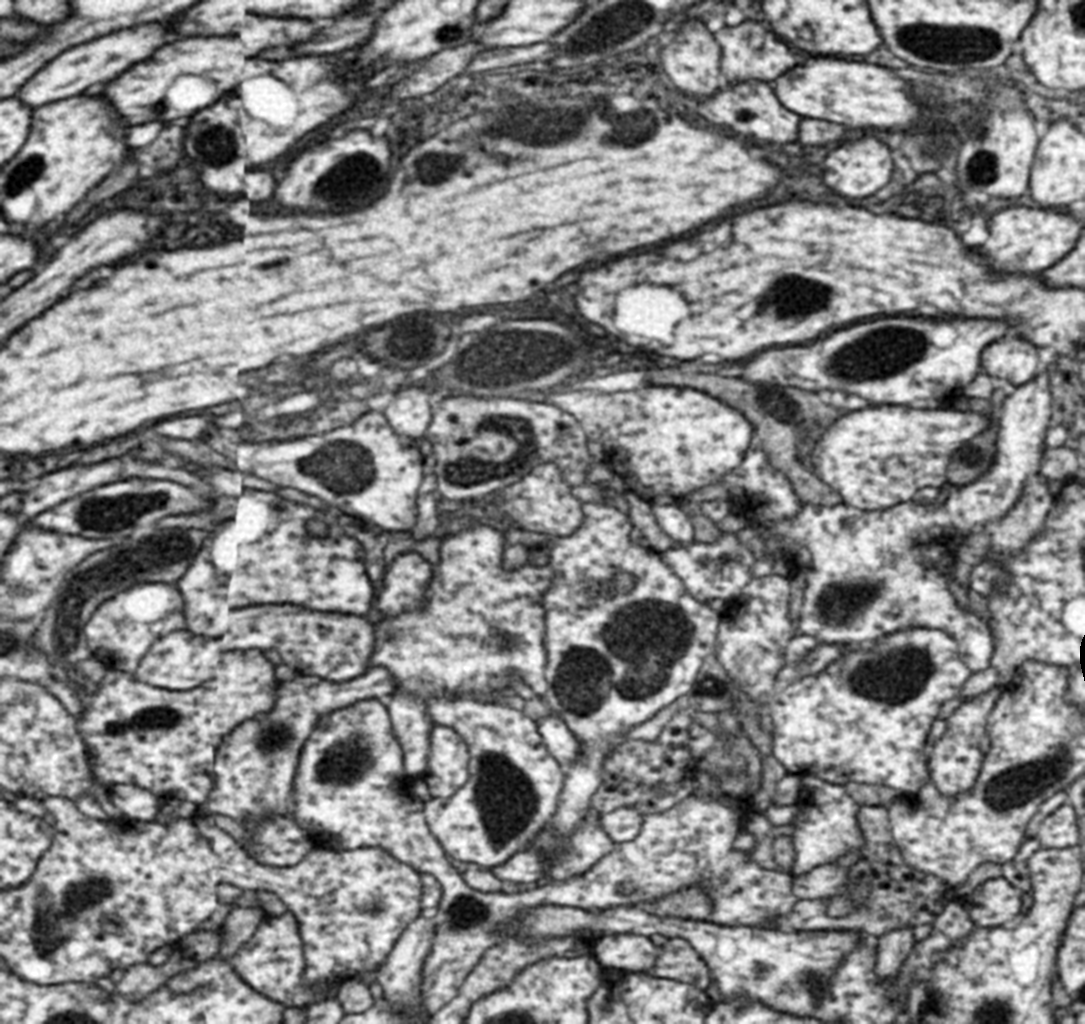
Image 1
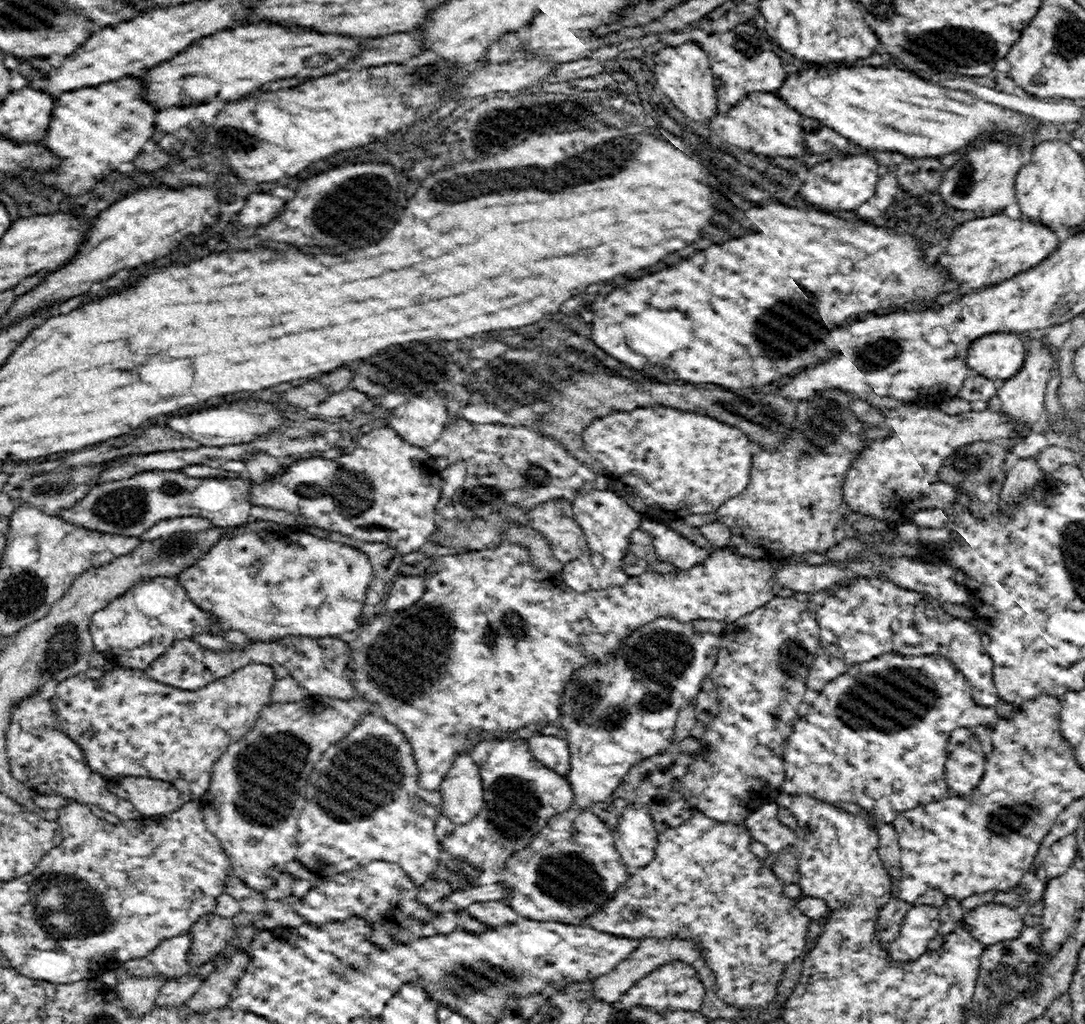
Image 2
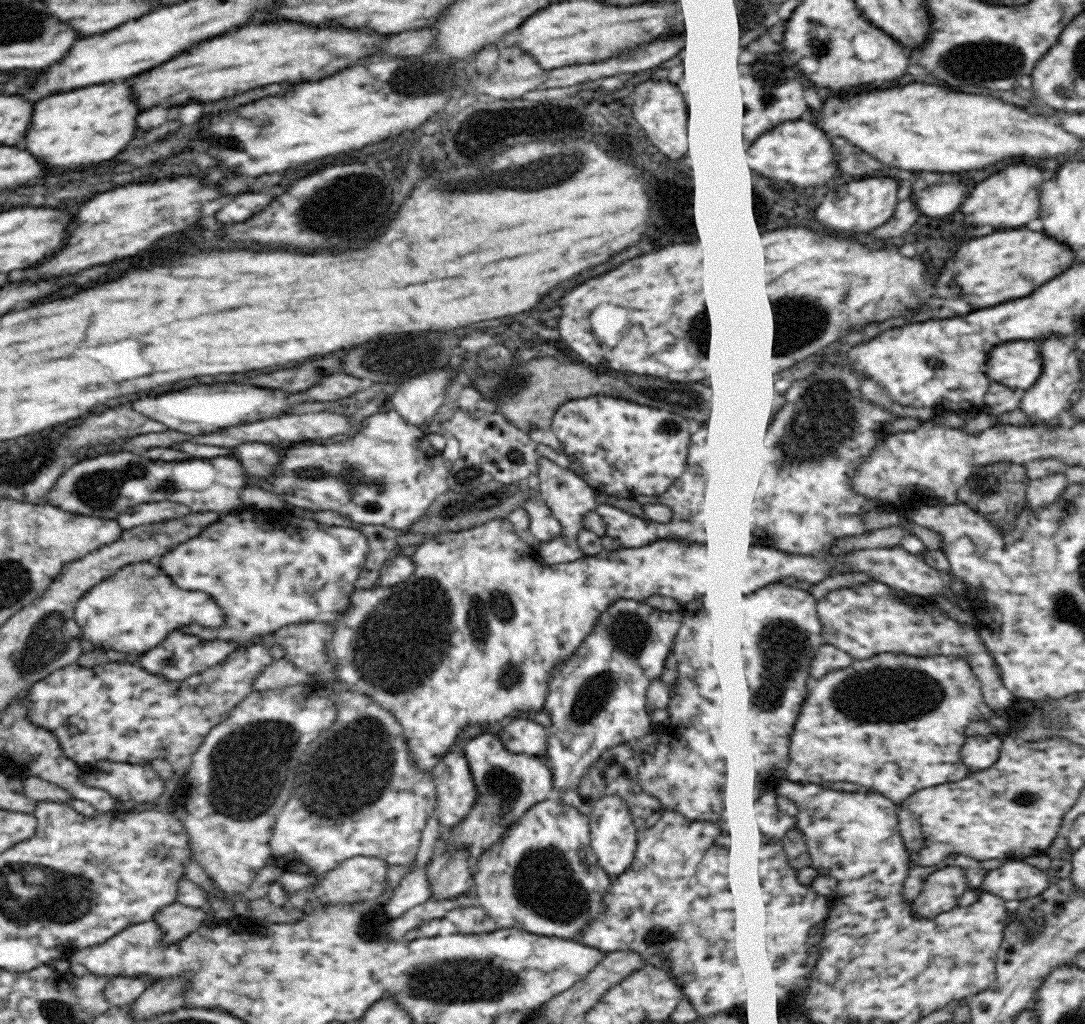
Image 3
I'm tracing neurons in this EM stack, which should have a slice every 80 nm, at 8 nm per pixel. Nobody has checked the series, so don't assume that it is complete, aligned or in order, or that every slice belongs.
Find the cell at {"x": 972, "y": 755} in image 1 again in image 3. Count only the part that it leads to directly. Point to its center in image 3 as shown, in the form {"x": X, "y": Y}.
{"x": 980, "y": 751}

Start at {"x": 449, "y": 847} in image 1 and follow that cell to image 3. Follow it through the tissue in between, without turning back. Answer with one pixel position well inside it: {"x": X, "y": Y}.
{"x": 505, "y": 786}

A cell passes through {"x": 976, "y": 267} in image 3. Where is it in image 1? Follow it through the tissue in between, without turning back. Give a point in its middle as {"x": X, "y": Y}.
{"x": 1024, "y": 240}

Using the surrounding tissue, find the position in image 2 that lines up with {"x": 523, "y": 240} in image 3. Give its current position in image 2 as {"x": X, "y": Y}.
{"x": 547, "y": 241}

